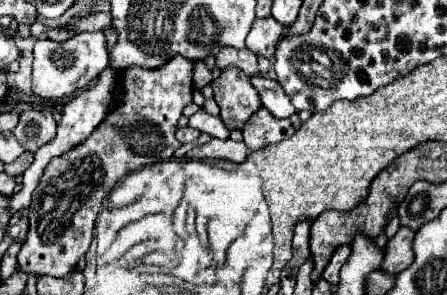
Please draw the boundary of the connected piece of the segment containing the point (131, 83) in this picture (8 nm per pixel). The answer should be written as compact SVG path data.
M173 56L157 70L131 66L115 74L113 94L115 104L93 134L47 164L29 206L29 232L17 254L19 270L67 276L89 250L95 220L115 184L129 172L175 154L181 146L175 138L177 120L193 100L193 62Z

